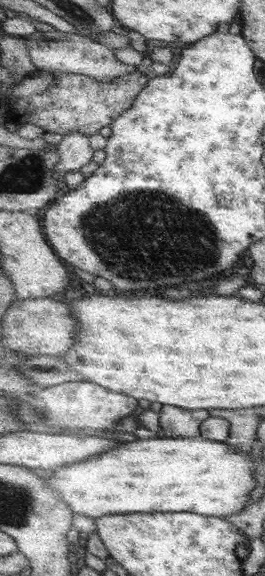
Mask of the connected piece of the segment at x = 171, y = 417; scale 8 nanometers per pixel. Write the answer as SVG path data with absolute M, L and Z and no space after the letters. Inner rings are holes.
M162 405L160 426L164 438L194 438L201 435L202 423L211 417L209 410L186 410L182 407Z

